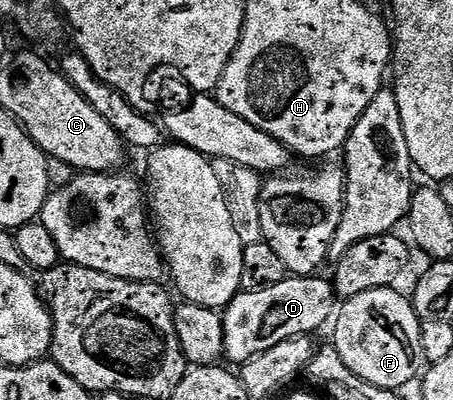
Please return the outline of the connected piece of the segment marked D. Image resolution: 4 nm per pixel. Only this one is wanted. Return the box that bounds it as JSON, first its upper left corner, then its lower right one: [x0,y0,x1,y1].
[222,275,334,367]

